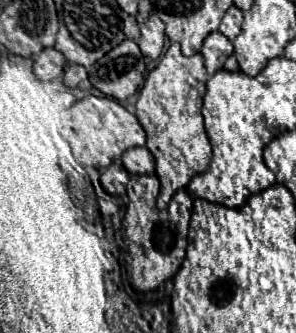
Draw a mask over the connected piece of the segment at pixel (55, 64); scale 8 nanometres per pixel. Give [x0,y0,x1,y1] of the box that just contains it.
[33,48,65,80]

